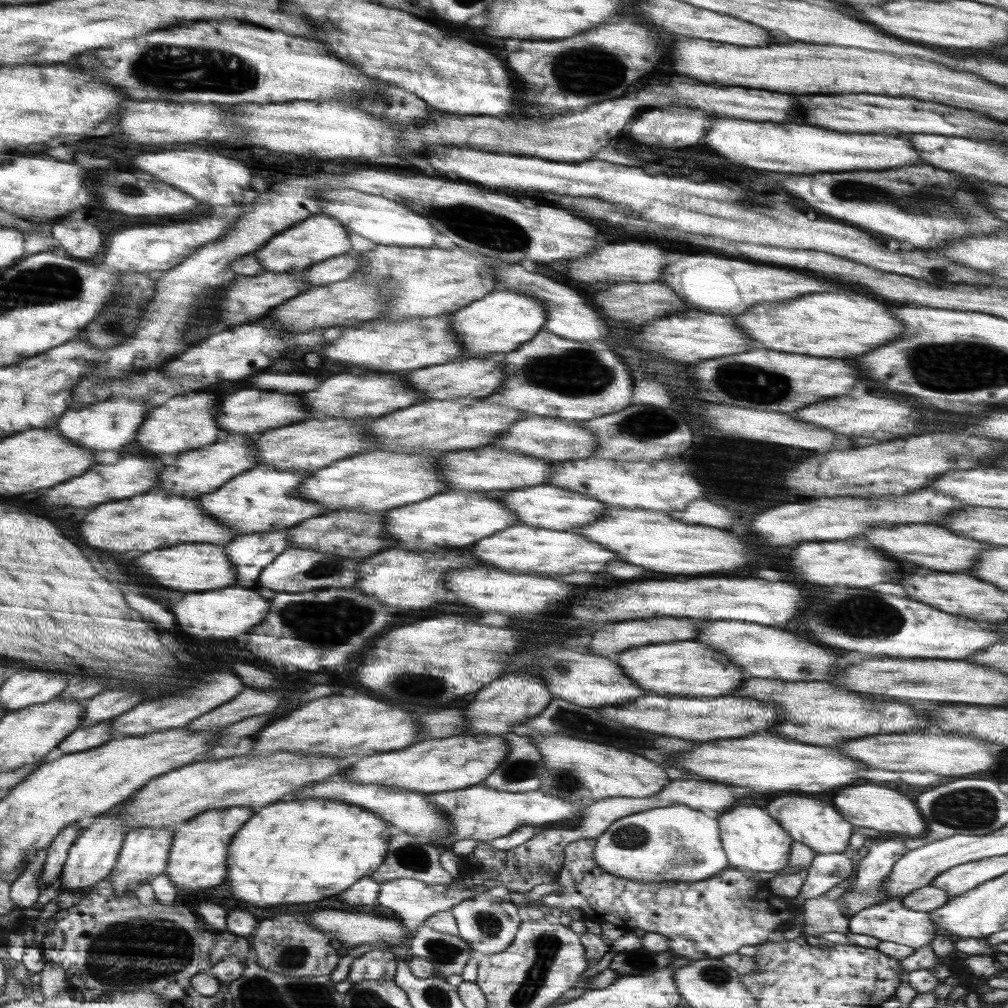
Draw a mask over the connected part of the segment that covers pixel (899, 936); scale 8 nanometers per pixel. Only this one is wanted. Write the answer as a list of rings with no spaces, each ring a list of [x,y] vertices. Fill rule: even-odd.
[[[896,897],[884,903],[868,906],[864,910],[860,910],[858,914],[854,914],[849,919],[849,933],[852,934],[868,934],[874,936],[881,941],[889,940],[898,944],[906,944],[912,948],[922,948],[932,942],[938,934],[936,925],[930,919],[929,912],[918,912],[909,908],[904,908],[901,899]]]

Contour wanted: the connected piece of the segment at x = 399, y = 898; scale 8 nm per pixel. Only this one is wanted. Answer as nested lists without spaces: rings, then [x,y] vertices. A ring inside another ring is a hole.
[[[399,878],[381,883],[377,903],[384,906],[390,914],[398,914],[410,931],[416,931],[428,917],[441,911],[451,909],[454,905],[459,905],[462,900],[475,897],[478,889],[466,889],[464,891],[440,893],[428,887],[425,882],[412,878]]]

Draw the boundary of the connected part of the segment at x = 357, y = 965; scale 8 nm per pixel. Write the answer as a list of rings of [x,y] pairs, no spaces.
[[[374,948],[352,961],[347,978],[352,984],[380,979],[393,980],[398,966],[390,950]]]

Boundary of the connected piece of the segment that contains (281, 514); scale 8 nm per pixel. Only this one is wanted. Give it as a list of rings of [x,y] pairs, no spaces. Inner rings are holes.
[[[266,463],[257,464],[255,468],[247,470],[248,474],[239,474],[236,480],[222,486],[224,490],[217,490],[214,494],[204,496],[204,506],[208,506],[212,514],[216,514],[216,519],[240,530],[240,534],[266,532],[282,526],[284,528],[296,526],[302,520],[328,512],[326,506],[306,498],[298,498],[298,495],[294,496],[292,493],[315,471],[312,469],[282,470]]]

